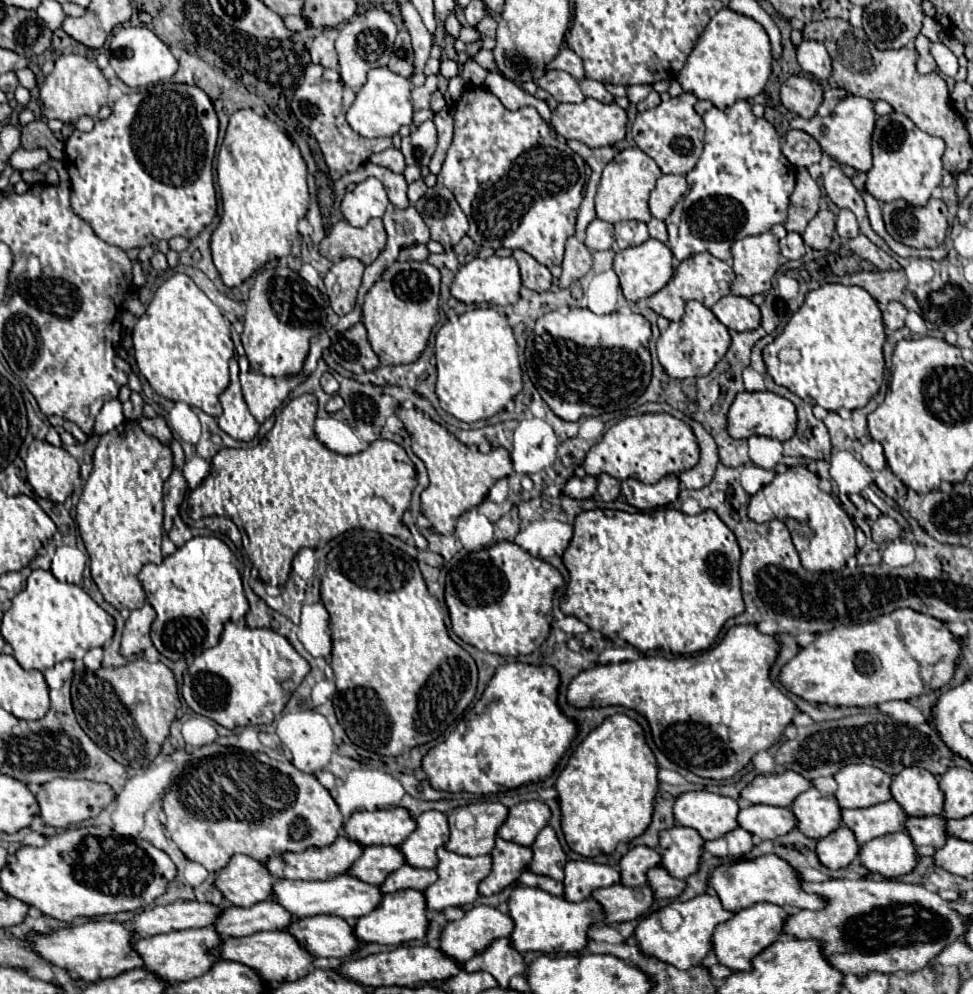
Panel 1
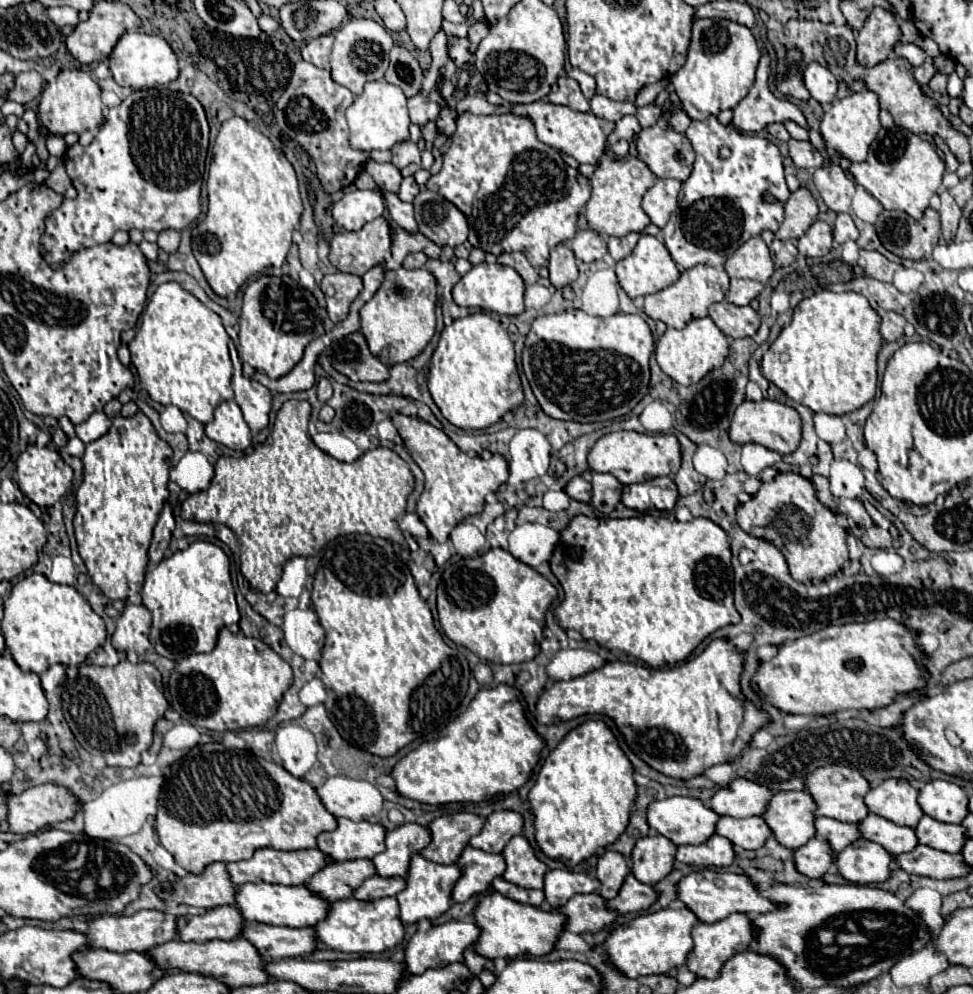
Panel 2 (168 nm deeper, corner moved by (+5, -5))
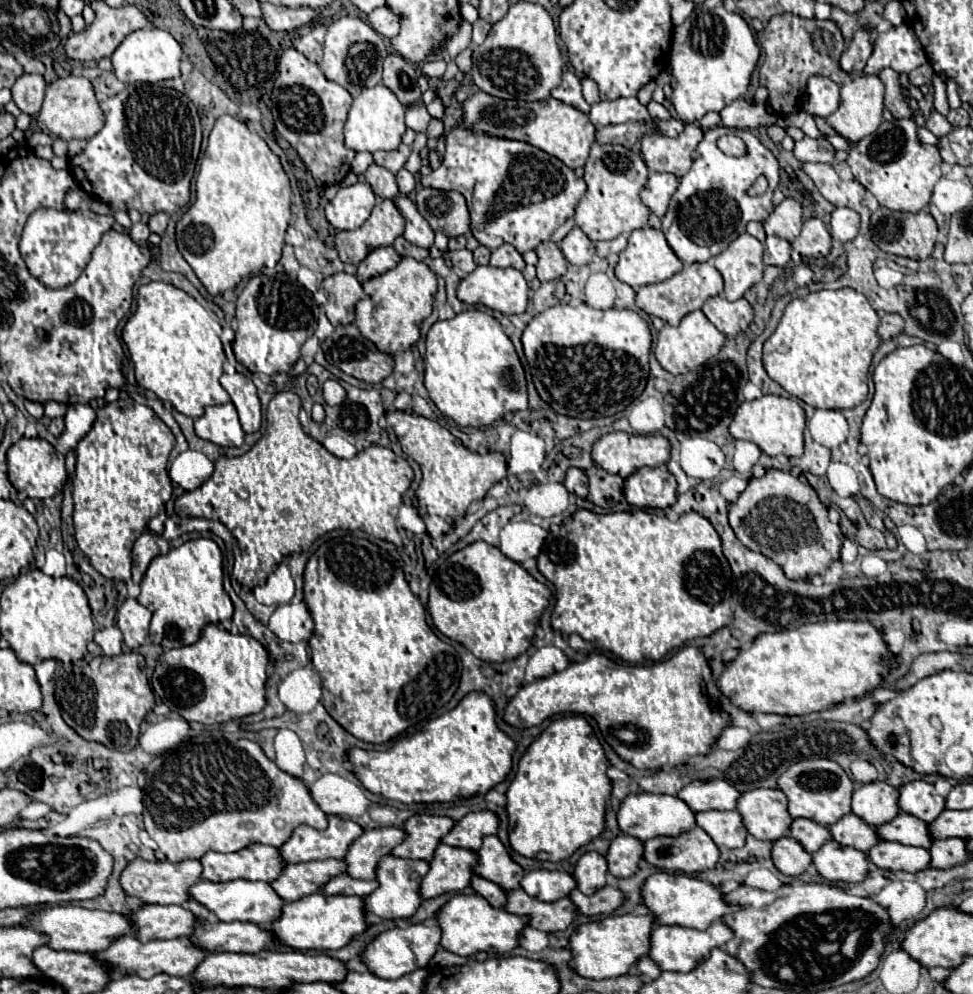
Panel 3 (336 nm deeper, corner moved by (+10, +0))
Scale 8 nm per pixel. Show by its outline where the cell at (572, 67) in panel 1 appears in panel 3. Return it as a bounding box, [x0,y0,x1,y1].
[581,77,599,103]

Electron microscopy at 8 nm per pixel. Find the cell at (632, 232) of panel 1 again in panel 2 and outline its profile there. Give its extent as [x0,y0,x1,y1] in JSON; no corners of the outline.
[608,234,640,260]

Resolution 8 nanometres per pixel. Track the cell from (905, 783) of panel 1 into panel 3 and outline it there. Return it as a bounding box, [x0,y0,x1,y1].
[851,781,901,825]

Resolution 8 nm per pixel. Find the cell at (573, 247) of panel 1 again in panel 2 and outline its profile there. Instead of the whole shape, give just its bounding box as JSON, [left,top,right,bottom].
[550,244,578,288]

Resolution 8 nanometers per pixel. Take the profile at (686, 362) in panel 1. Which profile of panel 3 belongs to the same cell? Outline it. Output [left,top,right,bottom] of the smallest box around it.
[655,311,725,375]

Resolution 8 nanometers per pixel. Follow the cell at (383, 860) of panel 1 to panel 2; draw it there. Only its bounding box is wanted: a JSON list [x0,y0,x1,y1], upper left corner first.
[304,858,374,902]

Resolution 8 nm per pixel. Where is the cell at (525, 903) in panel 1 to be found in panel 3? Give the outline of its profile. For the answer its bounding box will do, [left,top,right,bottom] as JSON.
[437,893,529,957]

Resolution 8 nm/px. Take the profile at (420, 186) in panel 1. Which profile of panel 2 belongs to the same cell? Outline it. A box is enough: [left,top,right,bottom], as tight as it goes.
[398,176,418,202]

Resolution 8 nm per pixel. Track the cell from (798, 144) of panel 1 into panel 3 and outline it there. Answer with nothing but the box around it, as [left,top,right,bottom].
[793,137,835,163]

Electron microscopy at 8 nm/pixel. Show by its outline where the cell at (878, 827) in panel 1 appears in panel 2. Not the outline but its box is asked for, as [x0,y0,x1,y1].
[814,818,858,854]

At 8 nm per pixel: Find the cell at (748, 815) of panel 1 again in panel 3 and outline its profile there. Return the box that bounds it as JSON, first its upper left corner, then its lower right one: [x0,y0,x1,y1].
[697,811,749,847]

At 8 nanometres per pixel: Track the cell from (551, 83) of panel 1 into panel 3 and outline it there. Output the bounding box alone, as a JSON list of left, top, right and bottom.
[551,71,589,113]

